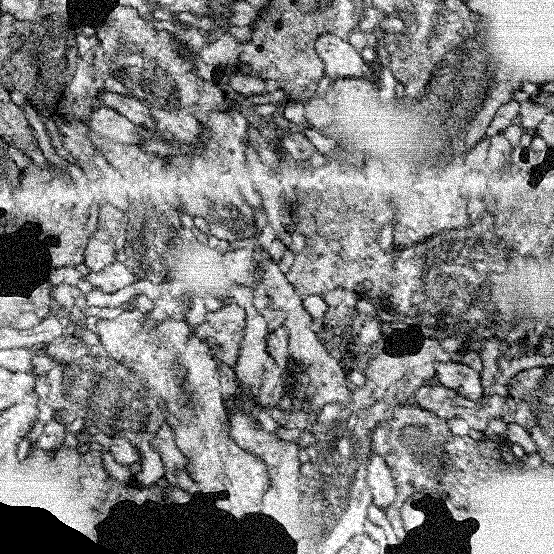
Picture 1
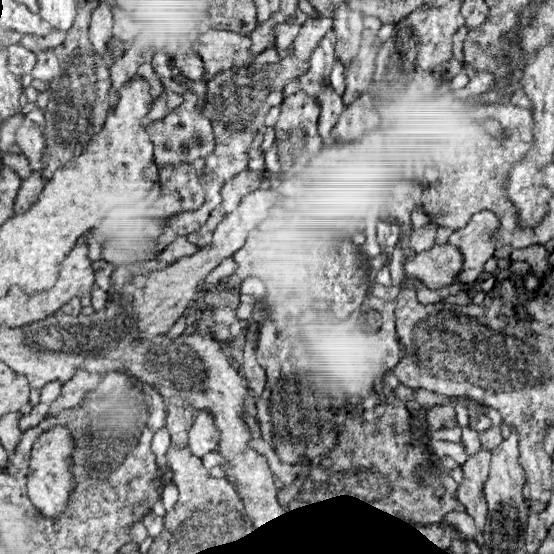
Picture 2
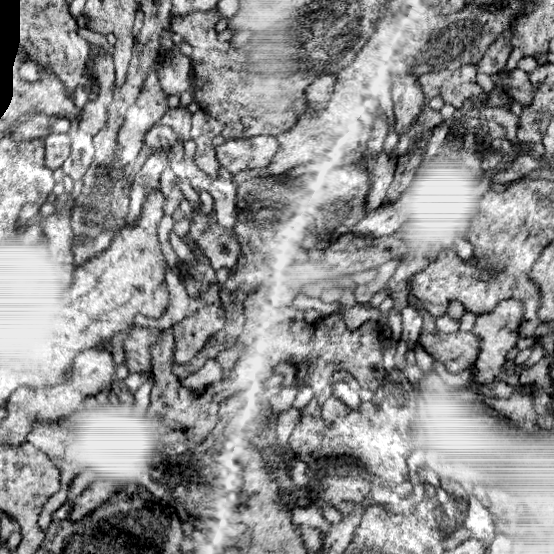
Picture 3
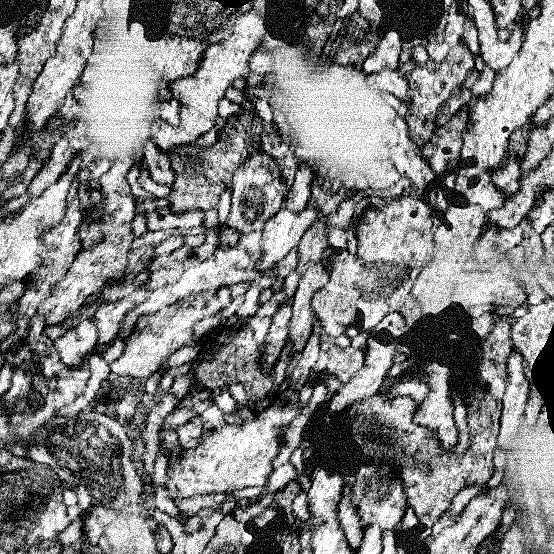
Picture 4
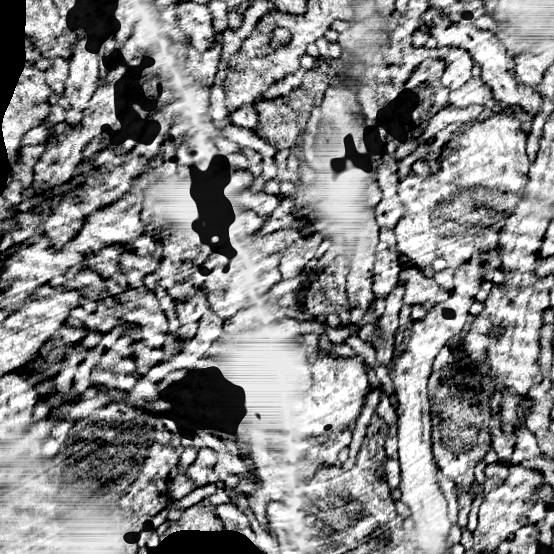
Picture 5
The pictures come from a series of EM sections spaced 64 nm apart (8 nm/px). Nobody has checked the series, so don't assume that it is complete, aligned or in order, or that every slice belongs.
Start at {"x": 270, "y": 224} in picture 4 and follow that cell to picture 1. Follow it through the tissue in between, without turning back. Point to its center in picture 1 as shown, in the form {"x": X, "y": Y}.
{"x": 180, "y": 125}

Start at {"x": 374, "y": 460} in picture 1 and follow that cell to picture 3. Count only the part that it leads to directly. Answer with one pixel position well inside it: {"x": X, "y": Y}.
{"x": 107, "y": 485}

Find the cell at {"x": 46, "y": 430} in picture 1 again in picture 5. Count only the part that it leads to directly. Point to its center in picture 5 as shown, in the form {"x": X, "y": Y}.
{"x": 58, "y": 70}

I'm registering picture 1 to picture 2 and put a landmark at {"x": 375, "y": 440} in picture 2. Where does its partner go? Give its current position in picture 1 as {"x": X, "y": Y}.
{"x": 524, "y": 223}

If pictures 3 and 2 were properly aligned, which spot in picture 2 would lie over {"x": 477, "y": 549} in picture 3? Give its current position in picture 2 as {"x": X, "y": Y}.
{"x": 444, "y": 452}

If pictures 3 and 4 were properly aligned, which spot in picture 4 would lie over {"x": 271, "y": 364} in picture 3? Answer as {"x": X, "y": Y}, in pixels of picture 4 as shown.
{"x": 162, "y": 355}

